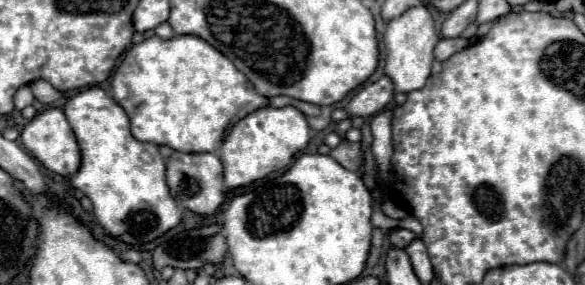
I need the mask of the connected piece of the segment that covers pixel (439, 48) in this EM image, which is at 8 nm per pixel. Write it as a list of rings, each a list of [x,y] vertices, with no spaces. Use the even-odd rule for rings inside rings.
[[[441,39],[437,45],[435,45],[435,59],[437,61],[445,61],[445,59],[449,59],[453,53],[457,53],[457,51],[461,51],[461,49],[465,49],[469,45],[469,41],[467,39]]]

